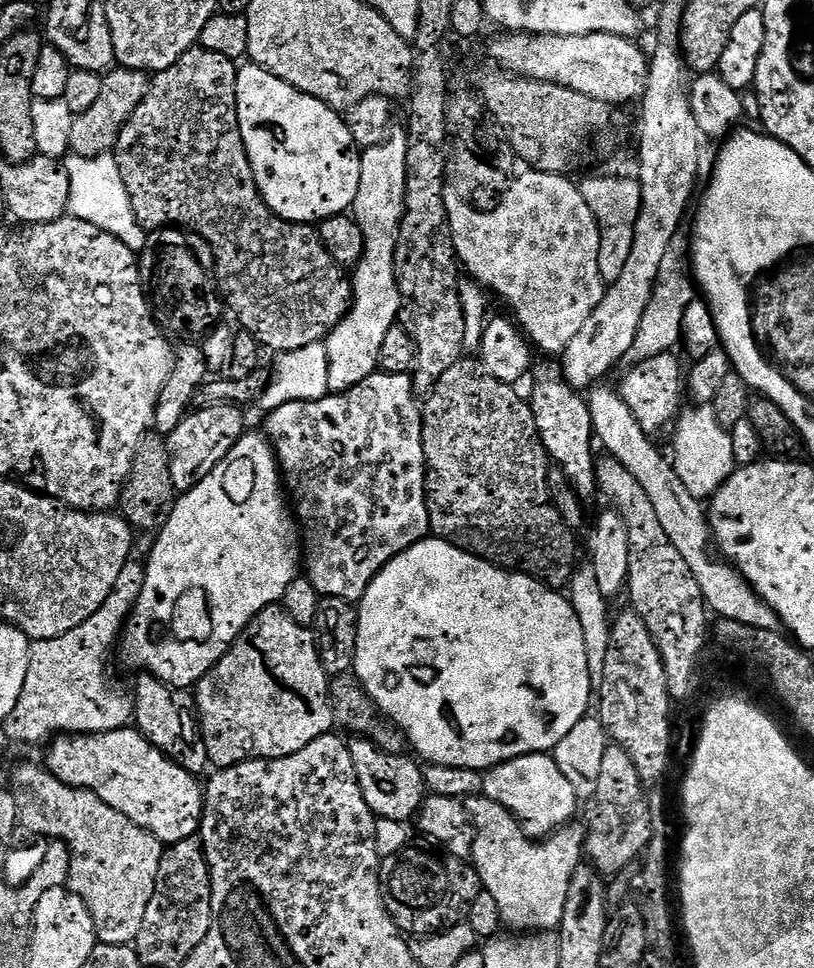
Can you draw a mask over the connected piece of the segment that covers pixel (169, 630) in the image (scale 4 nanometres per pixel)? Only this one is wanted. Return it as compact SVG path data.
M249 431L236 441L230 454L226 454L226 458L222 458L222 462L218 462L218 466L214 466L214 470L210 470L210 474L206 474L206 478L202 482L198 482L198 486L194 486L177 499L168 516L168 521L164 523L163 528L159 529L158 535L155 537L157 540L156 545L152 548L152 557L146 560L144 583L140 586L140 596L135 600L134 607L126 620L128 633L124 636L124 648L128 651L129 658L134 663L141 664L144 667L141 669L147 670L151 675L160 677L164 683L177 688L187 689L202 679L228 653L228 647L240 637L244 627L263 608L279 605L283 601L286 586L290 586L290 582L296 580L302 568L302 536L298 531L297 521L286 503L285 493L282 491L282 473L278 467L276 453L267 435L260 433L259 436L258 433L251 432Z

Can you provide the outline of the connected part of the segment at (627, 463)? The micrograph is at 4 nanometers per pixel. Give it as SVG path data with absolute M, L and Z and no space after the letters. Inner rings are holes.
M604 386L593 389L589 393L591 396L588 396L595 437L599 443L602 442L609 455L622 462L622 466L638 479L638 484L654 505L662 530L693 571L709 611L721 619L742 622L760 631L777 631L782 623L776 611L758 595L735 565L724 560L712 562L714 537L705 505L694 498L694 494L682 483L675 465L666 456L662 456L649 433L638 425L638 420L630 413L630 408L619 393L602 387Z

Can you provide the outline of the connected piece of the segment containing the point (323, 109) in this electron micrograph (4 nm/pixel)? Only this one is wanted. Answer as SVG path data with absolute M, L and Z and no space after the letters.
M257 64L245 65L236 74L236 121L252 168L252 179L265 206L280 219L305 226L316 226L332 216L345 215L355 205L360 181L360 156L352 143L347 119L337 109L299 92Z

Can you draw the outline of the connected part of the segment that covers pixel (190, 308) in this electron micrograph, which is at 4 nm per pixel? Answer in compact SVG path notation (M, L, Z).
M165 226L159 230L149 231L147 236L148 241L144 244L144 253L141 251L138 259L140 262L140 278L141 281L146 282L147 291L150 293L150 307L156 317L156 323L160 325L161 329L167 330L169 333L185 332L185 334L188 335L185 337L188 338L196 338L196 335L198 335L199 332L201 332L201 334L211 332L213 328L221 323L220 308L222 312L222 296L218 291L218 285L216 282L216 257L212 254L212 247L209 246L201 236L196 235L195 232L191 230L181 230L176 226Z

